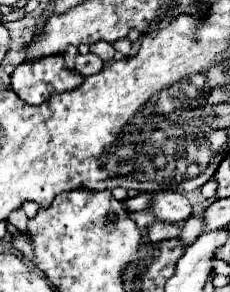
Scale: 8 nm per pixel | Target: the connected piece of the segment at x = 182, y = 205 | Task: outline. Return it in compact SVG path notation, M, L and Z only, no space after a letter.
M172 190L154 192L150 210L154 212L154 216L158 220L164 220L164 222L182 222L194 214L188 198L184 194L176 194Z

